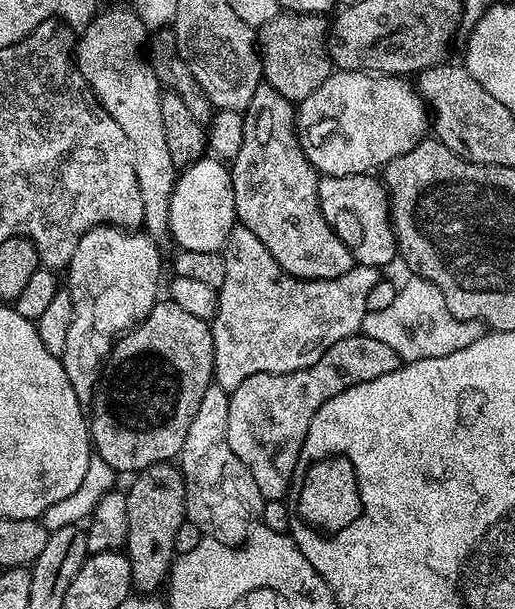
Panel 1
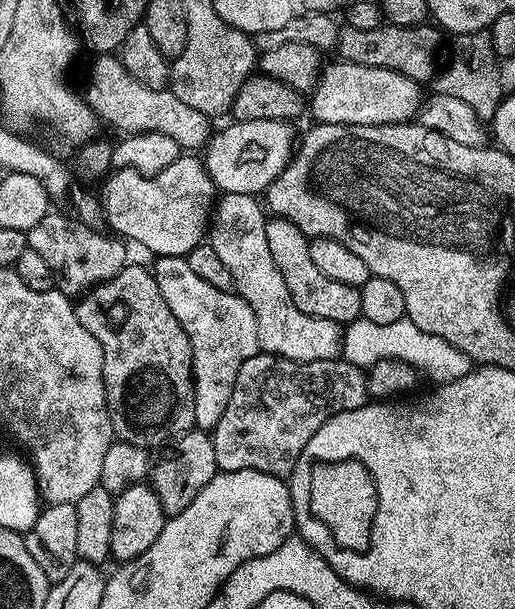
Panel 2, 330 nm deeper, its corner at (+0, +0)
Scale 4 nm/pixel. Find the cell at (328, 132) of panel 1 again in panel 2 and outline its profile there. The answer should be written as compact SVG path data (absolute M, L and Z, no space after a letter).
M236 120L231 123L217 136L215 133L206 145L202 159L210 178L221 193L251 196L267 193L294 155L293 125L286 120Z

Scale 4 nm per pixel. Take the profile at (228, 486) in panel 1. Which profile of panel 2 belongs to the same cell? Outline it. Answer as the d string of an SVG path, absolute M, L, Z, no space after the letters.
M156 256L153 261L150 271L158 282L158 290L162 290L162 298L166 298L166 306L174 310L174 318L178 318L182 330L186 330L186 338L192 347L196 428L211 430L230 402L242 362L260 352L254 310L250 310L235 291L223 292L210 286L210 282L202 282L202 278L190 270L190 262L183 256Z

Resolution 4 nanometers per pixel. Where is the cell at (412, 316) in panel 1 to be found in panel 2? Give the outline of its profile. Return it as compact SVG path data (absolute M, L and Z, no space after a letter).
M363 318L352 321L342 332L342 356L365 370L371 369L379 360L397 360L415 368L421 377L429 376L436 386L466 378L474 367L474 361L462 354L458 346L450 346L450 342L446 342L446 338L438 338L438 334L426 334L426 330L420 330L406 318L385 325Z

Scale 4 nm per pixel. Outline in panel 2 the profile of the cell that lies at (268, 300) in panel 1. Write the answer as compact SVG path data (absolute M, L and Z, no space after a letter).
M223 193L210 217L210 227L206 236L214 246L218 258L222 258L223 264L229 268L236 295L245 300L250 310L254 310L254 318L258 322L260 352L269 356L281 356L287 360L297 360L299 364L337 359L342 352L341 325L330 322L326 318L314 318L310 314L302 314L302 310L294 306L294 298L290 298L290 290L286 290L286 282L282 282L282 270L278 270L278 265L270 255L270 246L266 242L268 220L266 215L264 216L265 209L262 204L260 209L258 201L256 196L250 194Z

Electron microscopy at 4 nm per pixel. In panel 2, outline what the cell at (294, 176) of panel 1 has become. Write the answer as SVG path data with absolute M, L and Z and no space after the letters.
M281 218L268 220L266 226L266 242L270 246L270 255L282 270L282 282L286 282L286 290L290 290L290 298L294 298L294 306L302 310L302 314L310 314L314 318L326 318L330 322L347 326L354 320L361 319L360 289L346 286L342 282L334 282L334 278L326 278L314 261L310 259L309 237L304 235L294 222Z

